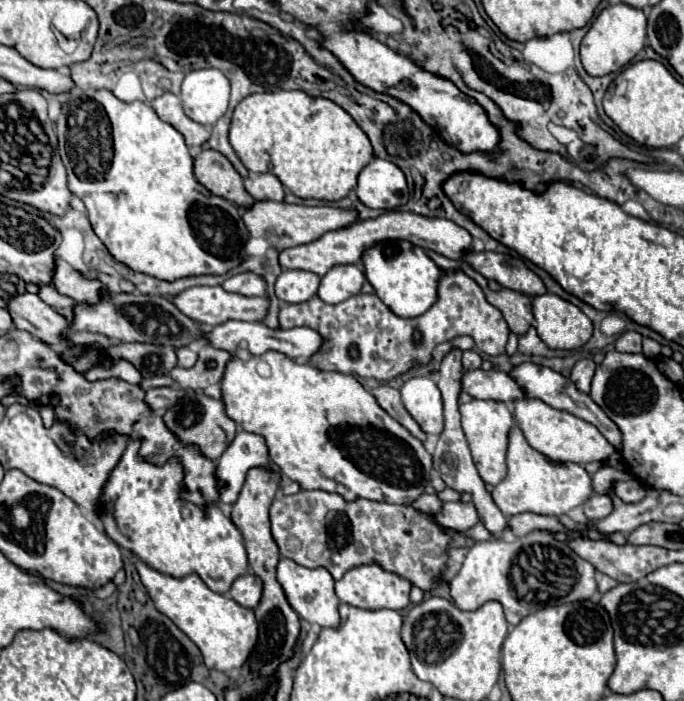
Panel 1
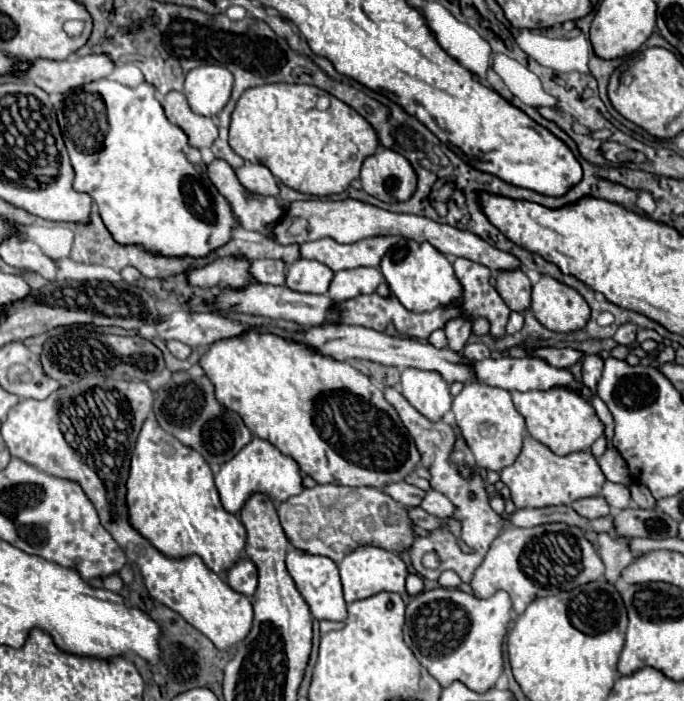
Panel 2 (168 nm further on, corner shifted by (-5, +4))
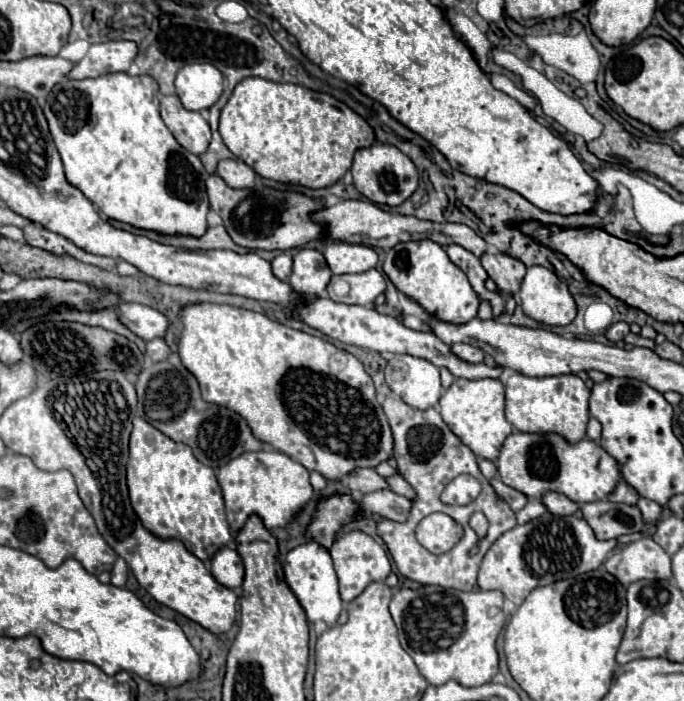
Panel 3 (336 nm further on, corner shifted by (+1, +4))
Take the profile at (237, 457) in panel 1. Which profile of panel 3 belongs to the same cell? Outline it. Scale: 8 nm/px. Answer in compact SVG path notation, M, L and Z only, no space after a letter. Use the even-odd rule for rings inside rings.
M277 450L245 452L225 464L219 470L217 480L223 490L227 522L233 532L239 532L251 514L259 514L269 530L285 526L295 516L295 512L299 512L301 506L313 498L309 470Z

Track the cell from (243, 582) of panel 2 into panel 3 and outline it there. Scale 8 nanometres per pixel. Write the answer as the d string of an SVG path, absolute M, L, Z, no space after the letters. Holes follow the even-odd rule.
M221 548L211 558L211 574L215 580L227 588L239 588L243 584L243 562L241 556L231 548Z

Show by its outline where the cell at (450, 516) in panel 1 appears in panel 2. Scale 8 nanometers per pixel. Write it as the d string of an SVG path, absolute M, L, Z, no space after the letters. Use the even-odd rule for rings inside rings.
M435 490L425 492L421 500L421 508L437 518L449 518L449 514L453 514L453 504L449 502L449 498L445 498L441 492Z

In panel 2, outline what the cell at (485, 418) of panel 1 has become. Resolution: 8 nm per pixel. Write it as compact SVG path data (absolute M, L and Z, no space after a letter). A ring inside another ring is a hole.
M467 382L453 398L451 410L455 414L455 424L461 430L461 436L473 452L479 468L501 472L505 466L515 462L521 452L521 440L525 436L525 420L515 410L507 390L485 386L481 382Z

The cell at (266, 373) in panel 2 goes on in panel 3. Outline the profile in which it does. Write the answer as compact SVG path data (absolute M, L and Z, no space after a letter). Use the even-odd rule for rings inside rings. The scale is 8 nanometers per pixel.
M193 304L193 306L187 306L187 308L181 310L181 318L183 318L183 332L181 332L181 338L179 338L179 356L181 356L183 366L187 370L191 370L191 374L197 378L197 382L201 386L203 400L205 402L215 402L219 406L227 406L229 410L235 410L251 426L251 432L255 434L257 440L269 444L273 450L279 450L279 452L291 456L293 460L303 464L307 470L319 472L325 480L341 480L347 474L351 474L355 468L377 468L381 462L387 462L389 458L393 458L393 434L391 434L389 422L383 414L383 408L375 398L373 380L365 372L363 364L355 356L351 356L349 352L339 350L333 344L329 344L329 342L325 342L317 336L299 332L299 330L283 326L275 320L269 320L265 314L235 308L235 306L227 306L227 304Z

